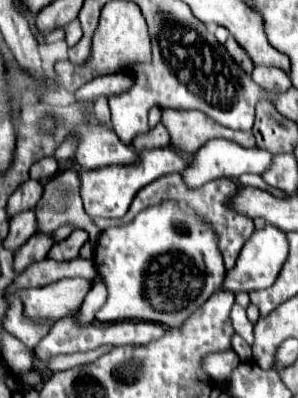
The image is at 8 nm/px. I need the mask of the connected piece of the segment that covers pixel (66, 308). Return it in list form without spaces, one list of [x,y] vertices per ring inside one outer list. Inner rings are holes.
[[[62,278],[42,288],[28,288],[20,292],[24,314],[30,318],[64,318],[68,312],[80,308],[92,282],[86,278]]]

